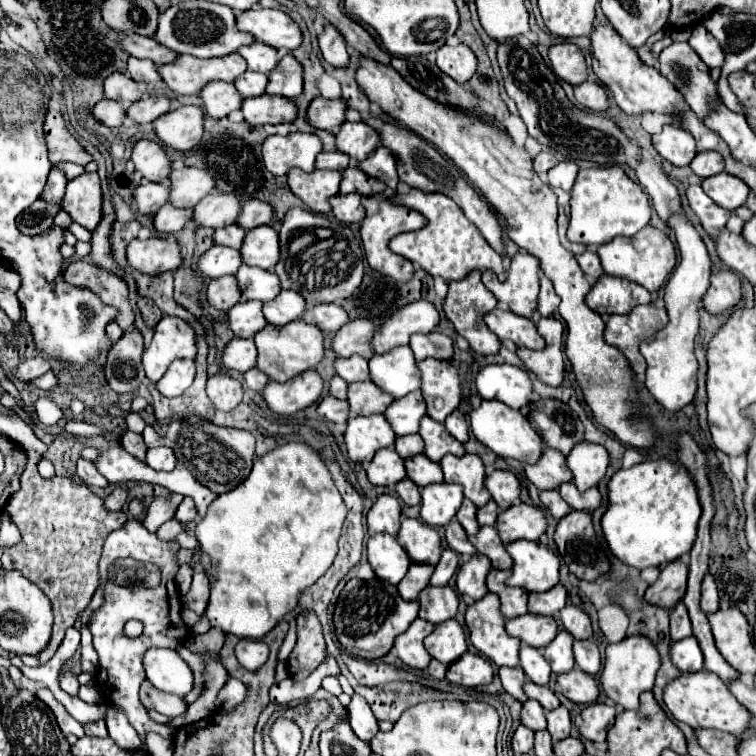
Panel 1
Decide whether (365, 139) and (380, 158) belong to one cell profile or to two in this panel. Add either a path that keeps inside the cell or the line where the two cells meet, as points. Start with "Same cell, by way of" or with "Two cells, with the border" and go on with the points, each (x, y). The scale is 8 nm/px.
Two cells, with the border (356, 162), (366, 160), (381, 145)

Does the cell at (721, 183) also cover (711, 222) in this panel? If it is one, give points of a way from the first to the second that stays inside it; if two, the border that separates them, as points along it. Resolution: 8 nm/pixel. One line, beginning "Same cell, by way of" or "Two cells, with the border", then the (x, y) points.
Two cells, with the border (701, 185), (704, 192), (718, 206), (729, 210), (731, 213)

